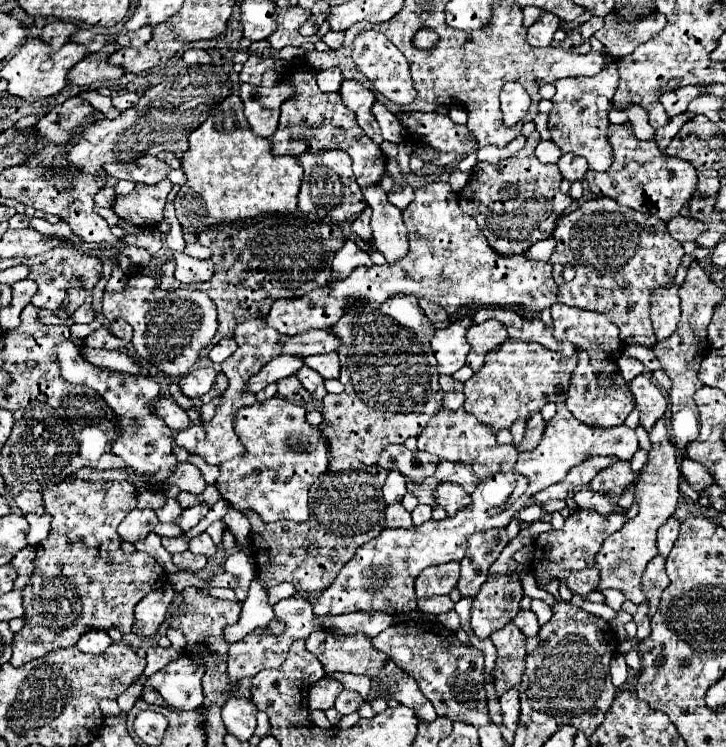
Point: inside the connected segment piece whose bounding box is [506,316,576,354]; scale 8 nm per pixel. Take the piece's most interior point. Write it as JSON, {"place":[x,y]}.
{"place":[522,330]}

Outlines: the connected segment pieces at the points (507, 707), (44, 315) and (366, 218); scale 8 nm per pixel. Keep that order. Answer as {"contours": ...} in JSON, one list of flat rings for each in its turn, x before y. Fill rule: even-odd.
{"contours":[[[512,688,508,692,504,692,500,696,500,704,502,704,502,716,504,716,504,722,502,726,506,726,508,730,516,730,518,726,518,716,520,716,520,702,518,702,518,690]],[[40,310,38,312,38,322,42,322,42,324,66,324,66,326,72,324,70,320,62,320,54,312,48,312,48,310]],[[366,208,366,210,360,214,360,218,356,218,356,220,352,222,352,230,354,230,362,240,366,240,366,242,372,242,370,214,372,214,372,210,368,210,368,208]]]}

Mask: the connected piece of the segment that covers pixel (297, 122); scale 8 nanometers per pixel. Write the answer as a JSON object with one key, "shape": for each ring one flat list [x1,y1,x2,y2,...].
{"shape":[[300,66,294,72,284,72,282,78,290,80,292,86,296,86,294,90,298,94,294,94,292,98,284,100,284,104,280,106,280,124,276,128,276,134,272,136,272,154,274,156,300,156,304,152,310,154,318,154,324,150,344,150,352,162,354,162,354,176,360,184,362,190,376,186,380,182,380,178,386,174,386,158,380,150,378,144,374,144,364,130,358,126,354,114,344,106,344,102,340,100,340,94,328,94,328,92,320,92,318,84,316,84,316,76,318,70,310,68,310,66]]}

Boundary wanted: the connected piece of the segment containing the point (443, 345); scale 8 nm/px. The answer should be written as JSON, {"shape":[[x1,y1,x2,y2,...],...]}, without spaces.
{"shape":[[462,316,458,322,452,322,448,328,436,330,432,338,432,350,438,360,438,372,452,376,458,368,464,366,466,356,470,352,470,344,466,342,466,330,470,326,470,318]]}

